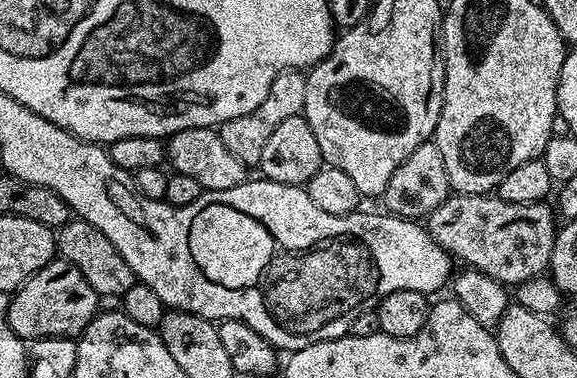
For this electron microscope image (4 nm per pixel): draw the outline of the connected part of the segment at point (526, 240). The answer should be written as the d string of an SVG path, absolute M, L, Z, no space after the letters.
M454 193L429 214L427 229L458 263L492 274L500 282L520 284L529 281L530 272L548 271L559 222L548 201L507 204L496 196Z

